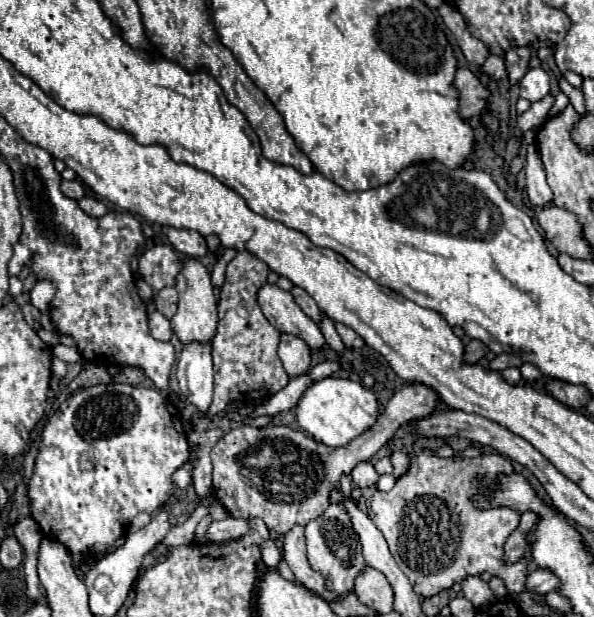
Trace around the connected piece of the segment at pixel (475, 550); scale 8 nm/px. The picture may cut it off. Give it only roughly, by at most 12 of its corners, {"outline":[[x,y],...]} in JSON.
{"outline":[[499,453],[411,457],[371,519],[415,593],[465,575],[525,591],[507,563],[521,513],[479,509]]}

